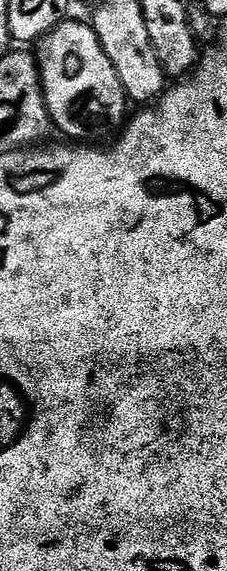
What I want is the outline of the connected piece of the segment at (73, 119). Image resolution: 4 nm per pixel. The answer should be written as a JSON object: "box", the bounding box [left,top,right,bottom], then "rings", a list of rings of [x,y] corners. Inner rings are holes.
{"box":[37,19,129,143],"rings":[[[64,19],[38,46],[37,60],[43,78],[47,116],[52,126],[57,125],[63,132],[76,137],[79,140],[76,142],[103,143],[99,142],[107,137],[103,128],[124,128],[129,117],[129,98],[117,75],[117,67],[113,67],[109,55],[105,55],[105,47],[101,47],[94,24],[71,20]],[[87,117],[92,117],[91,125],[95,129],[86,125]]]}

